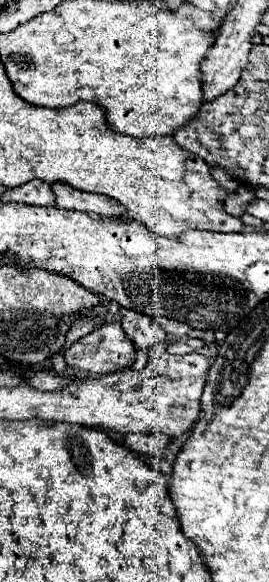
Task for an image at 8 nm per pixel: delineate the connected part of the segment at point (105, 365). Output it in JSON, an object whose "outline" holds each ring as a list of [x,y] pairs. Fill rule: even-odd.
{"outline":[[[120,323],[100,325],[64,353],[64,361],[70,367],[98,375],[126,369],[134,363],[134,359],[134,343],[126,337]]]}

